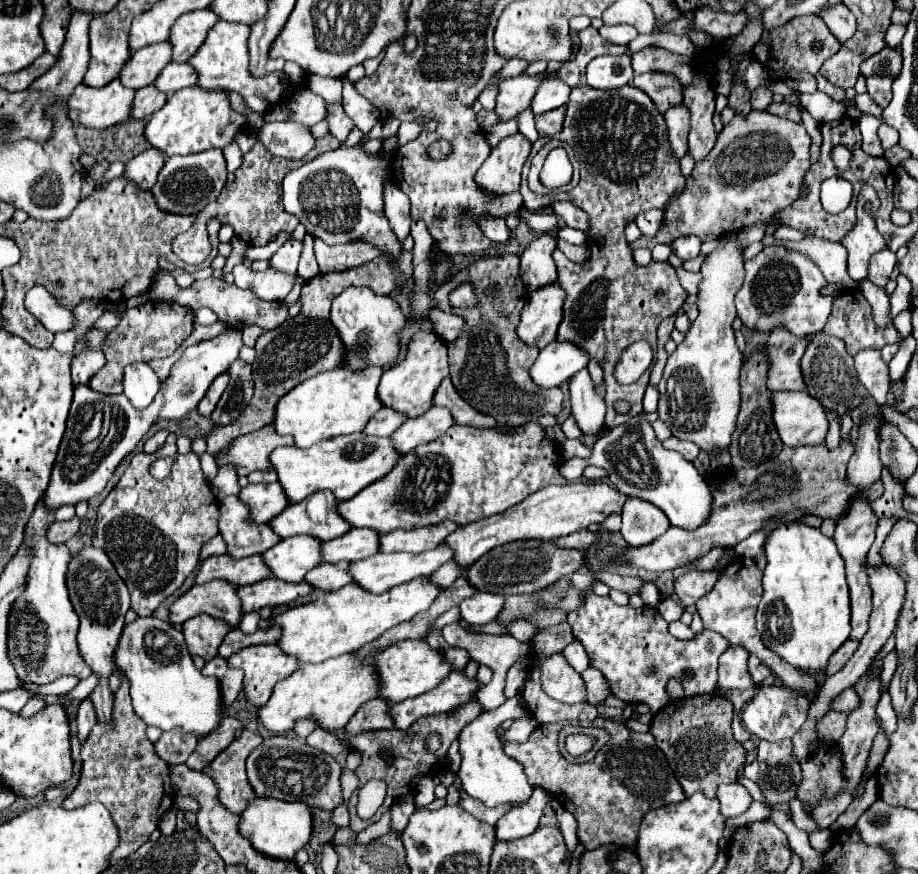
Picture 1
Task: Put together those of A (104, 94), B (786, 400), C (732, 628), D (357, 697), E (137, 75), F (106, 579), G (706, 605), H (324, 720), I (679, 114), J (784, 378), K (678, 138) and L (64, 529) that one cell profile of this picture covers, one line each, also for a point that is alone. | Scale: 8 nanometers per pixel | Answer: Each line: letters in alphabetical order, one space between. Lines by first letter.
A
B
C G
D H
E
F
I K
J
L

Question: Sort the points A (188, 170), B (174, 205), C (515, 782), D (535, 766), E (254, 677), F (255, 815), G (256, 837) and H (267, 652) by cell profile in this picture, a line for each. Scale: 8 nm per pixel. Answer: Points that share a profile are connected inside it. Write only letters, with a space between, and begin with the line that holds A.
A B
C
D
E H
F G

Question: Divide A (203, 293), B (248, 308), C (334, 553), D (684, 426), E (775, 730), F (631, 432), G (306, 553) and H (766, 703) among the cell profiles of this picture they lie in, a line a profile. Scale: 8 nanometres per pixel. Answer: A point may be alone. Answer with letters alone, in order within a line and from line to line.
A B
C
D
E H
F
G

